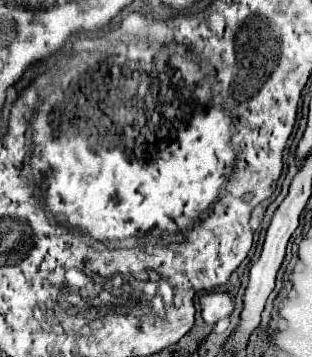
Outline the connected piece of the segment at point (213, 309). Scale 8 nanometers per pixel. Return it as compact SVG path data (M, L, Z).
M210 291L200 295L200 313L208 325L214 325L220 317L228 317L232 313L230 295L222 291Z

